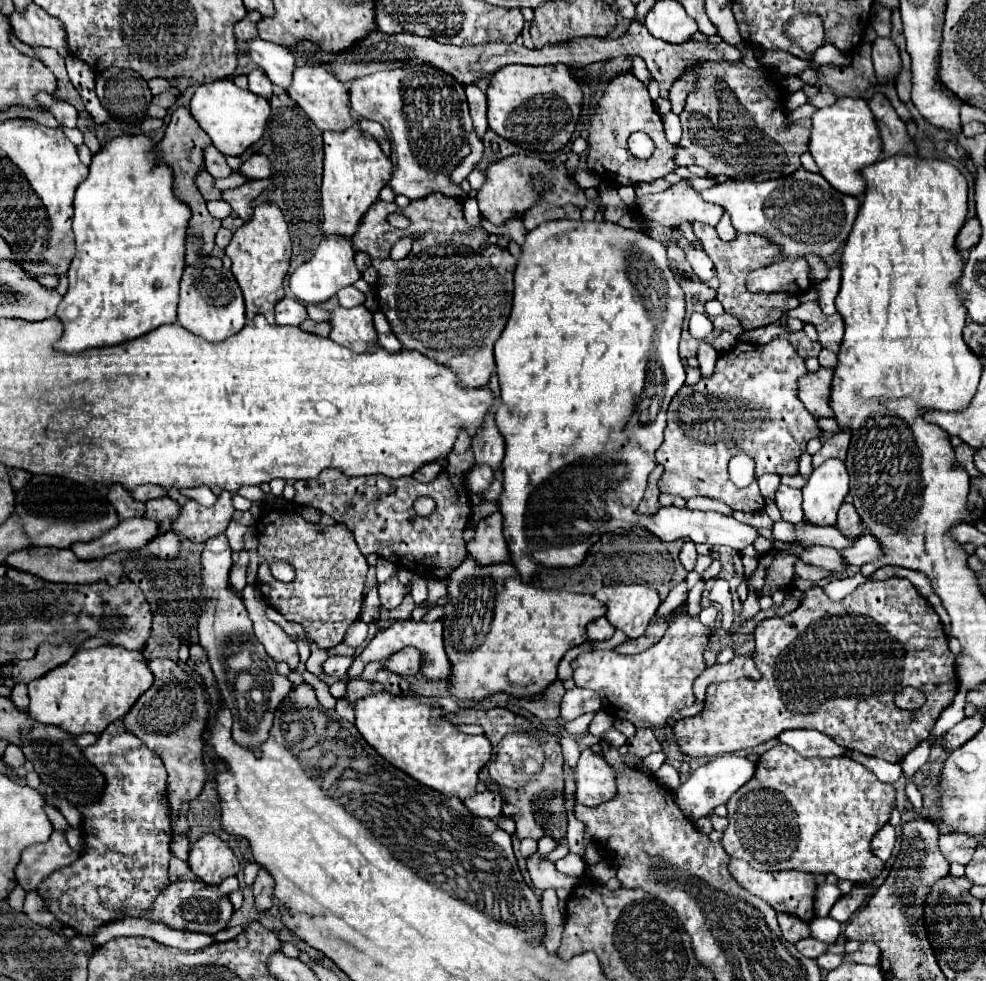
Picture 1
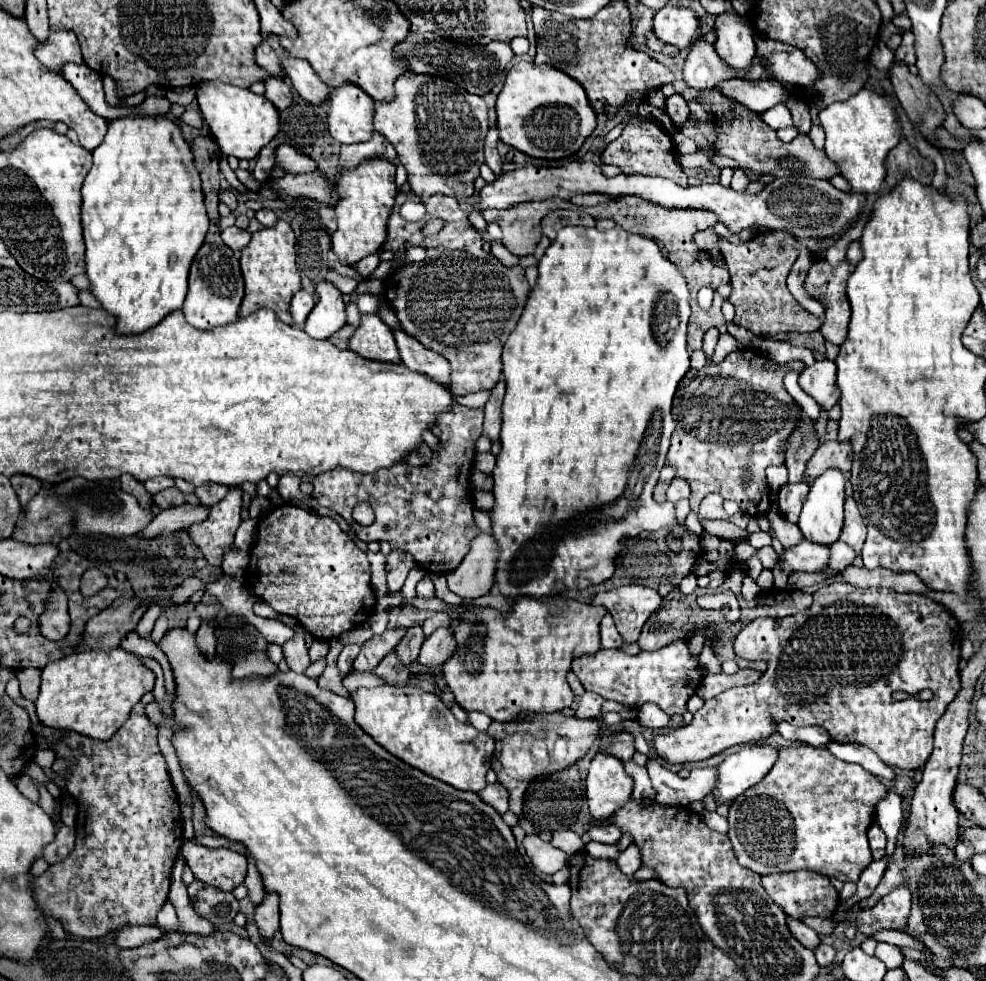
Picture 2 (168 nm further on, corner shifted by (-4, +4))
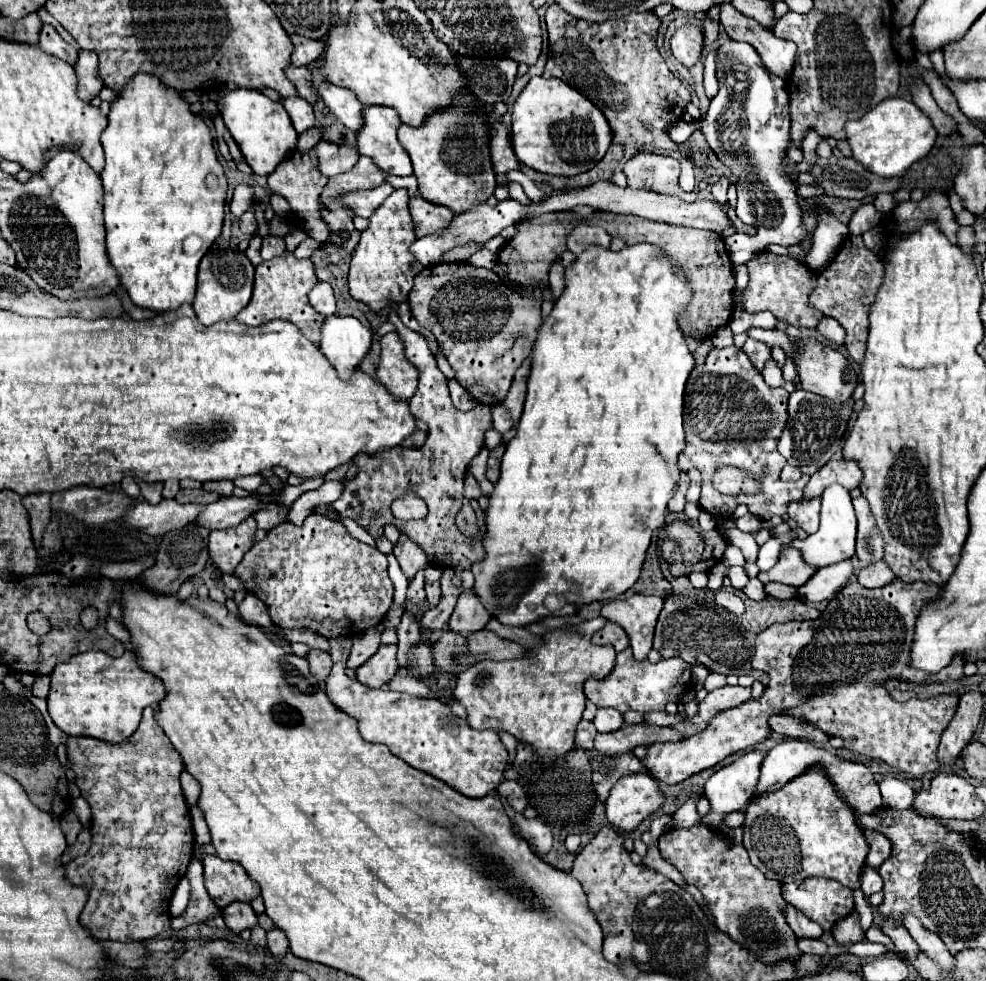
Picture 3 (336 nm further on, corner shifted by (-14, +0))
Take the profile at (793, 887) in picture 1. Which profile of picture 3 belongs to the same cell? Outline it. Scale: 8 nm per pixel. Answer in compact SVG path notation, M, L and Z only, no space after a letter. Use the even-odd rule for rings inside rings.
M811 877L801 883L787 883L781 887L783 899L801 909L803 915L829 931L839 919L853 911L853 891L835 879Z

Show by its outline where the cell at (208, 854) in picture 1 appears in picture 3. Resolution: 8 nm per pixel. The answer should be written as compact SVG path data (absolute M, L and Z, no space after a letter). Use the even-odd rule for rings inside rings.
M195 845L195 857L205 867L205 887L215 899L217 907L225 907L231 901L251 901L261 893L259 885L249 879L245 869L235 861L223 861L217 855L203 853L201 845Z

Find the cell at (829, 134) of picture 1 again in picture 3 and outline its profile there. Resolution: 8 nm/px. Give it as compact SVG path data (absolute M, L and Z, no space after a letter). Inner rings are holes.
M899 97L885 99L861 119L847 121L845 133L847 133L847 143L851 147L851 157L855 157L857 163L861 163L871 173L883 179L903 177L905 171L915 161L919 161L931 151L937 137L937 131L931 125L929 117L913 101Z

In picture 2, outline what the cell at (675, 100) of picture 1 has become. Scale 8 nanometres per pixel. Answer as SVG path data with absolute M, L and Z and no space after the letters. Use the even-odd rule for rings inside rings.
M697 37L683 67L683 79L695 89L711 89L719 81L727 79L727 71L729 69L721 63L713 45Z

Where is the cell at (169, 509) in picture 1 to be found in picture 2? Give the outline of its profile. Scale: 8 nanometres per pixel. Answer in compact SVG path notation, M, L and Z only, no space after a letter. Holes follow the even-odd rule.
M171 487L171 489L165 489L157 495L153 495L153 501L159 509L167 509L167 507L177 507L177 505L183 505L183 503L189 503L189 505L195 505L199 503L199 497L195 493L187 493L183 495L177 487Z

